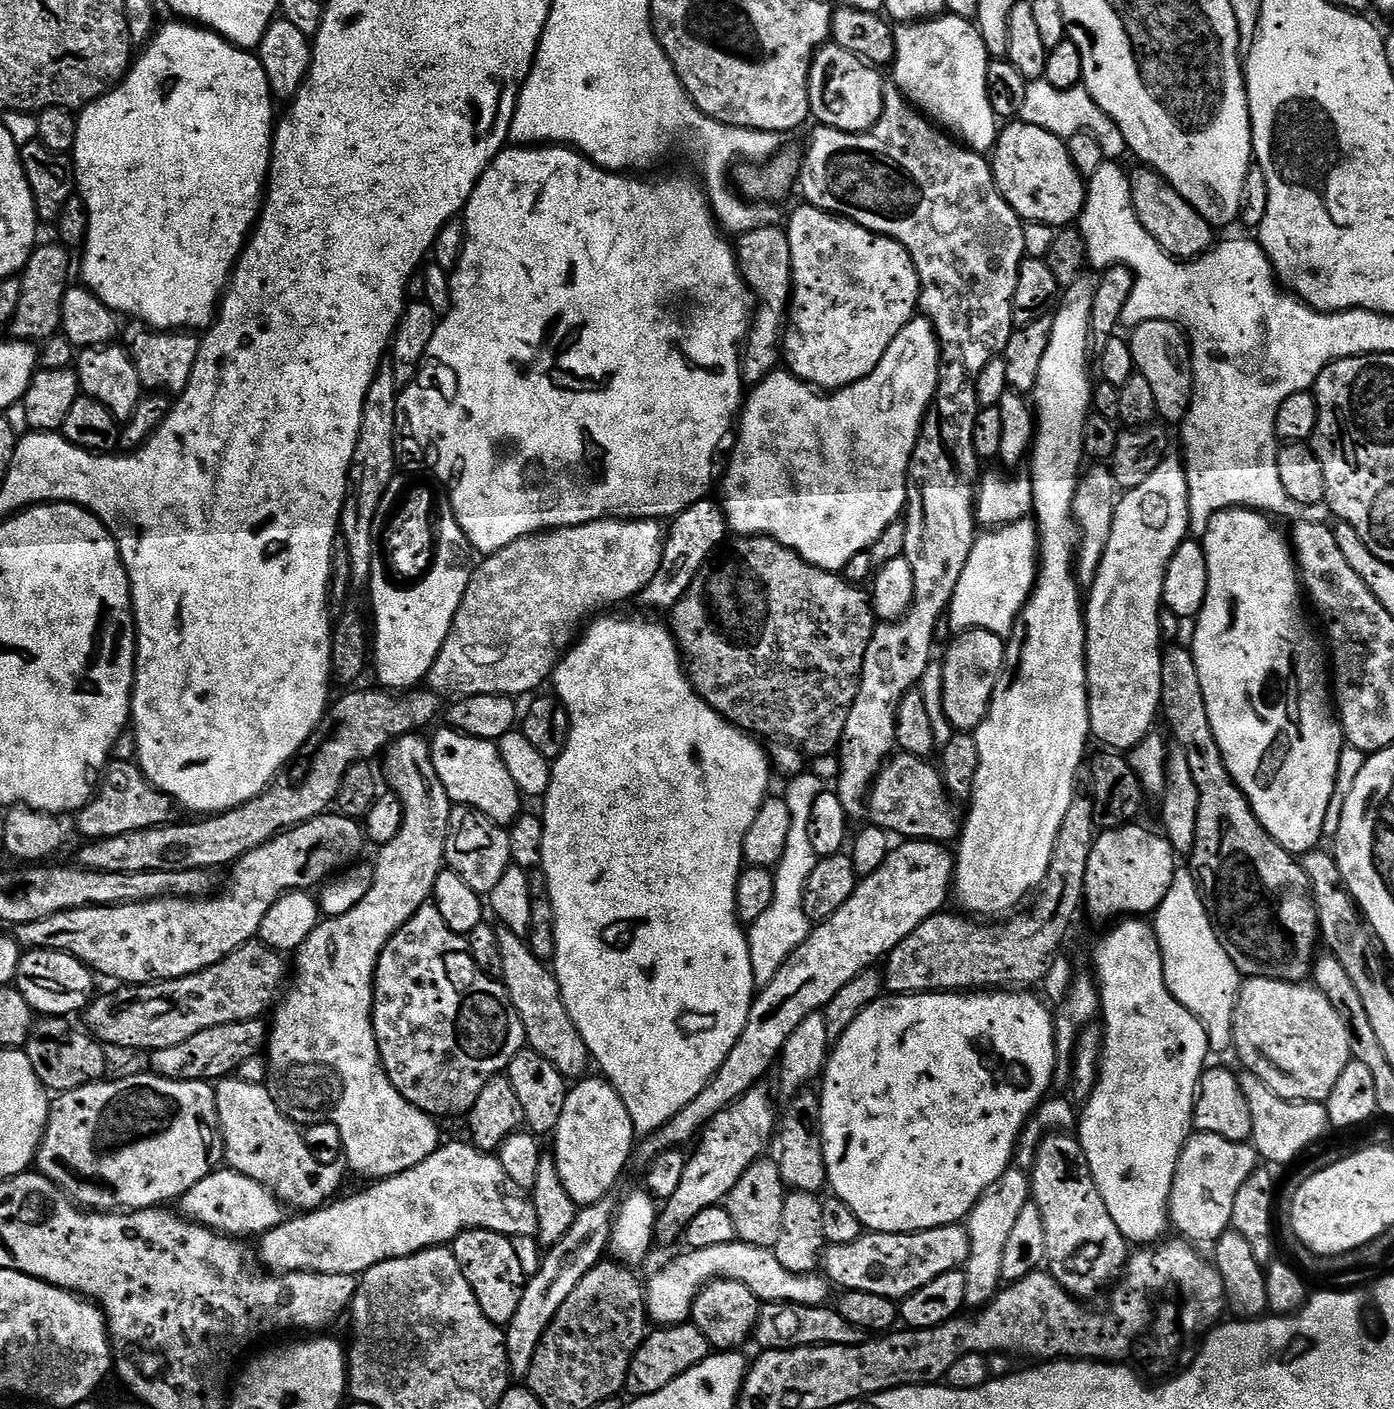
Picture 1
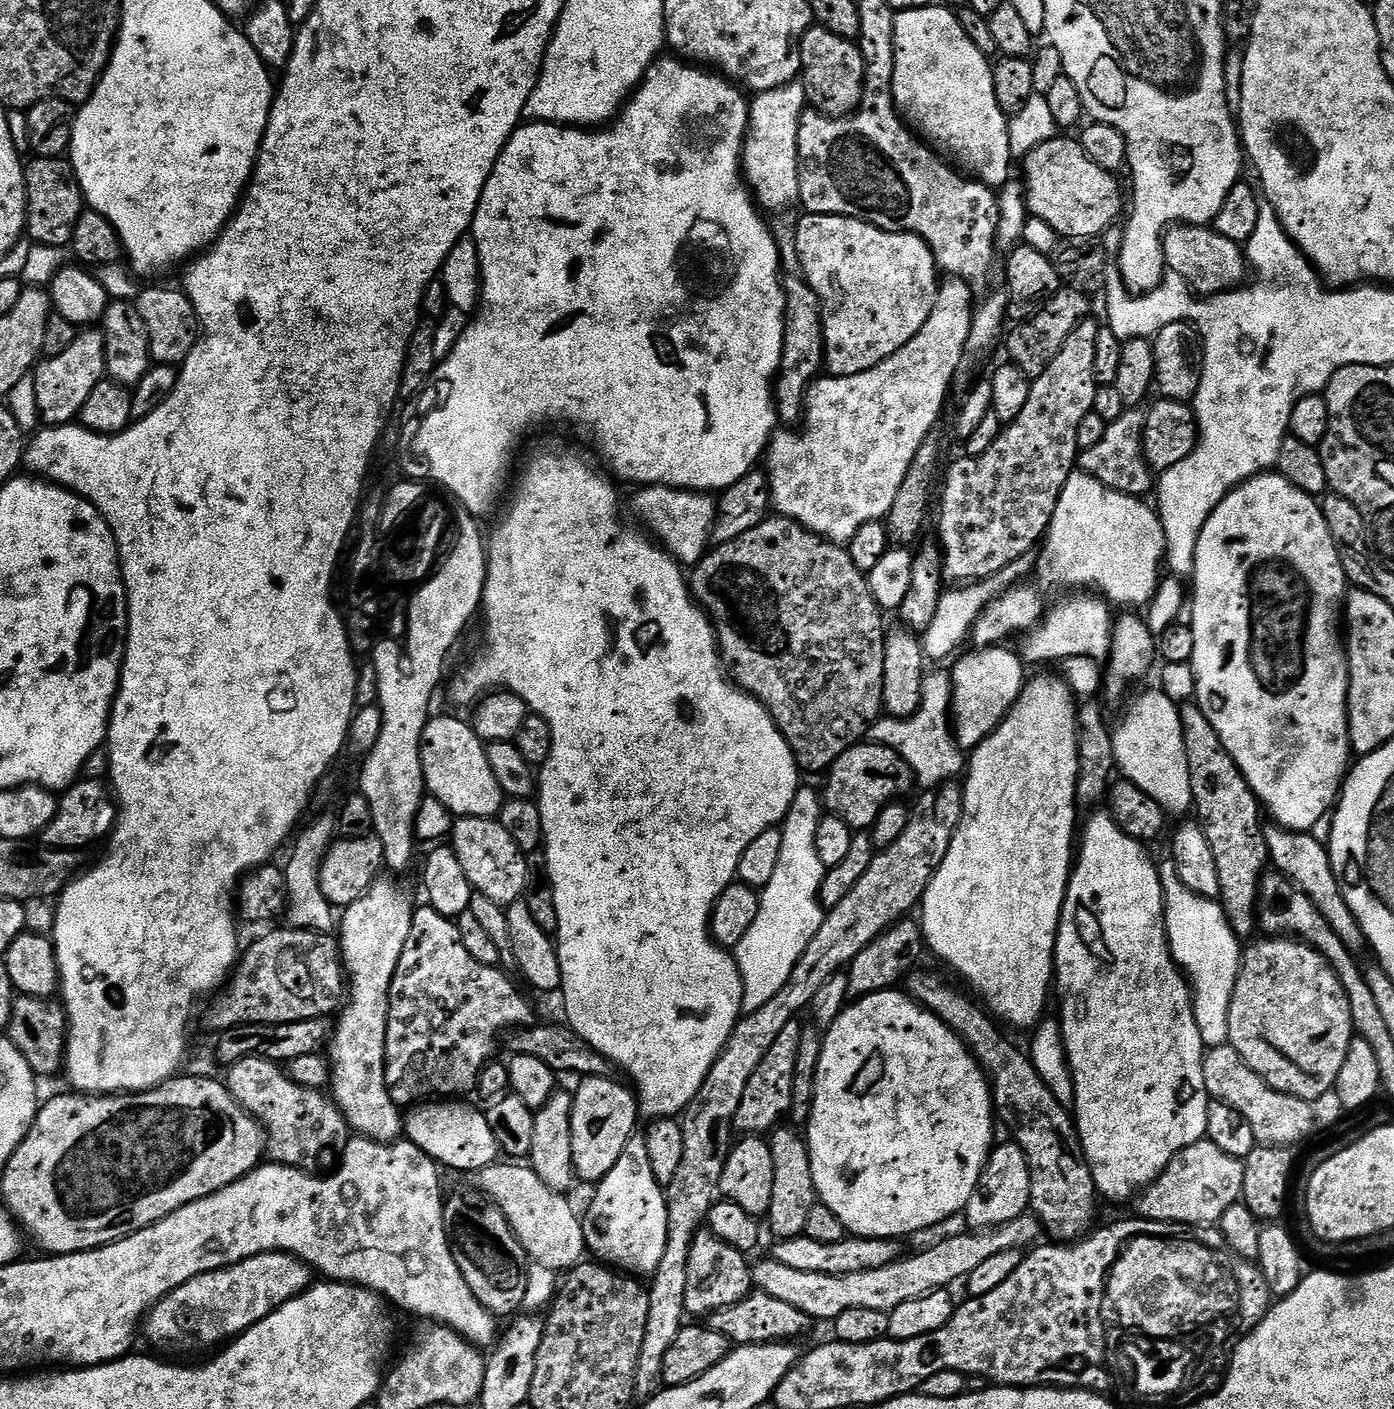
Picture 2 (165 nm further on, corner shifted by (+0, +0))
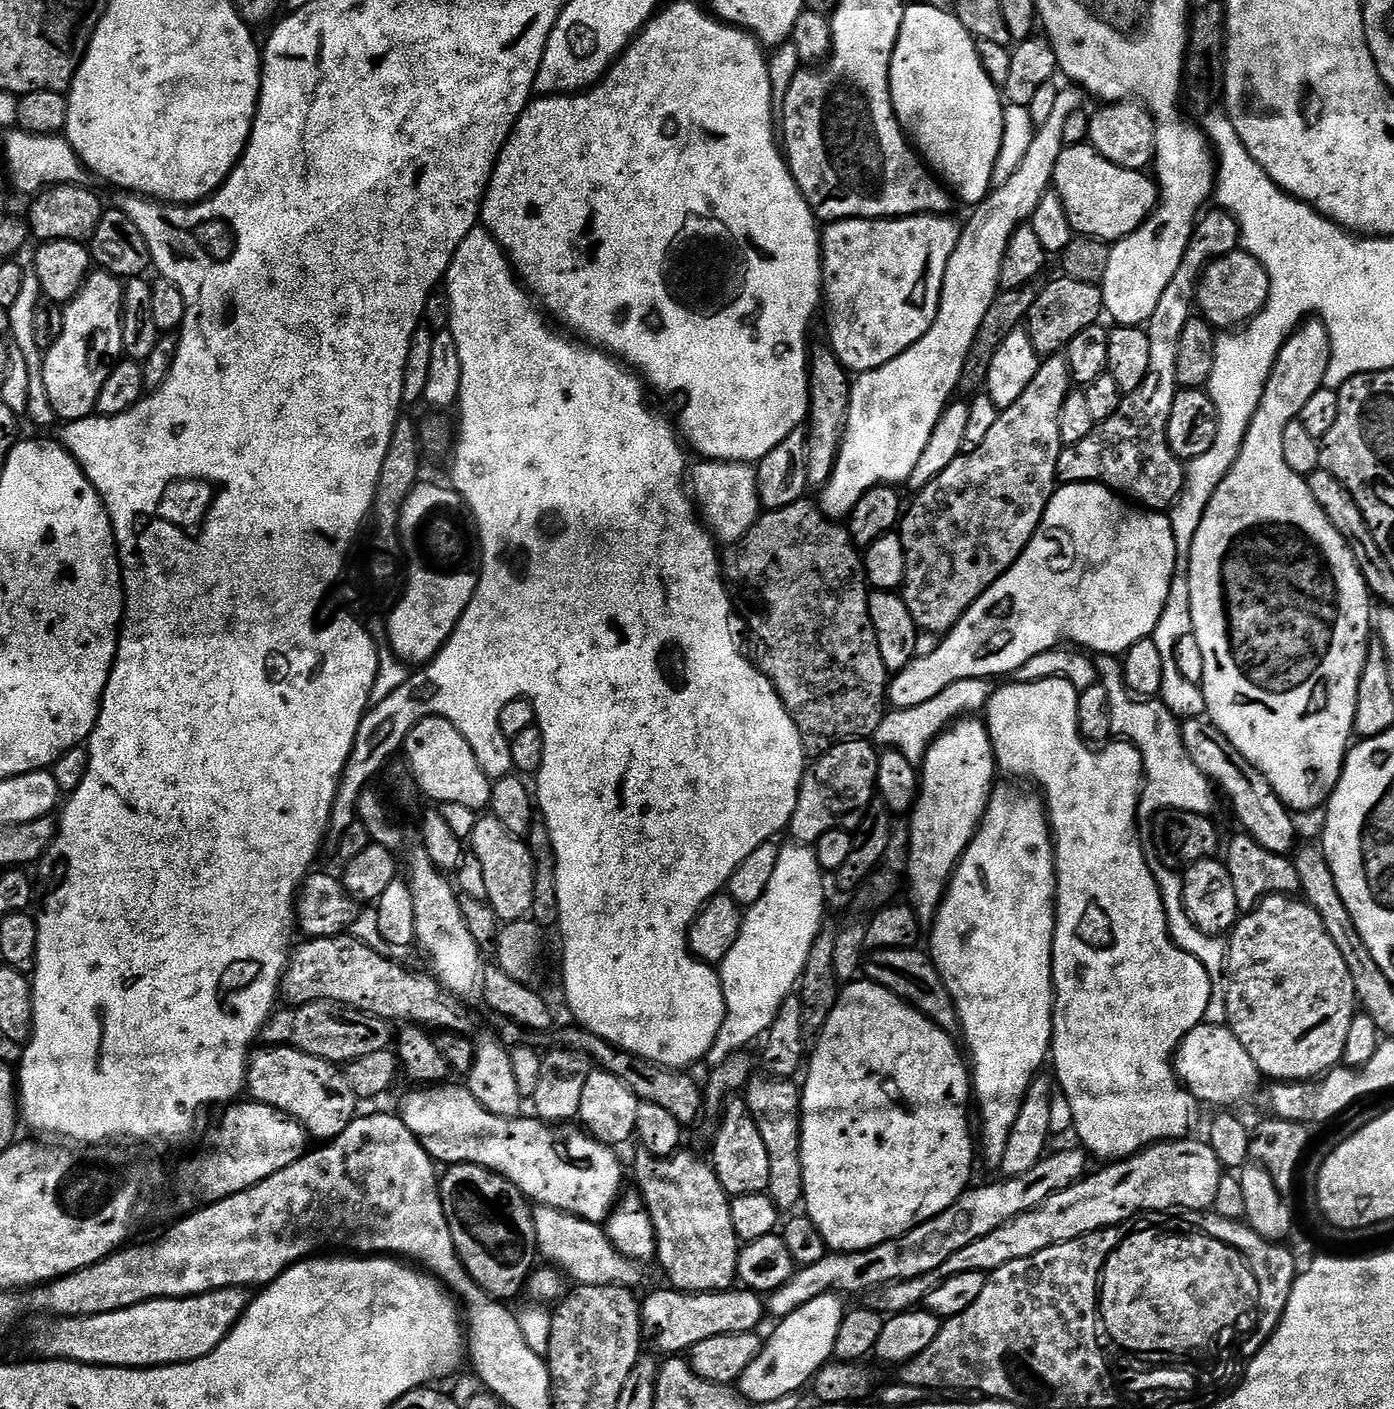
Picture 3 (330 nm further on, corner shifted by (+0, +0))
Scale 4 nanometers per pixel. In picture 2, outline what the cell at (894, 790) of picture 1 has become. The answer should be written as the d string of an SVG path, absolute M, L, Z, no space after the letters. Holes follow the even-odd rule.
M869 742L855 744L837 758L826 773L822 803L833 816L841 816L853 830L868 830L888 804L914 788L912 770L894 750Z

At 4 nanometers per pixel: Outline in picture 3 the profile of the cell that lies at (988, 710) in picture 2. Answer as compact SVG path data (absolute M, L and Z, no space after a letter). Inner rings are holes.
M1051 676L1045 680L1035 680L1029 684L1023 682L1015 683L1016 684L1004 684L1001 688L997 687L995 691L993 691L992 697L990 697L986 705L986 713L988 712L988 716L986 715L986 723L999 771L1004 773L1010 771L1011 768L1020 768L1016 772L1017 778L1020 779L1017 781L1028 782L1024 780L1032 779L1033 782L1037 784L1035 787L1042 793L1044 807L1048 813L1048 827L1052 838L1052 847L1056 850L1056 937L1052 943L1052 990L1054 999L1052 1001L1052 1047L1050 1049L1050 1064L1053 1064L1053 1066L1056 1067L1056 1072L1054 1071L1054 1080L1058 1085L1059 1091L1063 1092L1066 1102L1070 1102L1070 1114L1072 1115L1074 1136L1077 1136L1077 1138L1081 1140L1079 1143L1082 1145L1083 1151L1091 1154L1093 1157L1096 1155L1098 1159L1104 1160L1100 1162L1115 1162L1124 1160L1128 1156L1133 1156L1136 1152L1140 1152L1143 1148L1149 1148L1152 1144L1163 1144L1165 1140L1182 1140L1193 1135L1192 1127L1200 1120L1202 1105L1200 1101L1194 1099L1190 1093L1188 1093L1188 1089L1180 1083L1180 1077L1176 1074L1173 1060L1176 1049L1179 1048L1180 1043L1186 1038L1186 1034L1190 1034L1190 1030L1194 1030L1200 1024L1205 1023L1204 1015L1206 1014L1206 1006L1209 1005L1211 996L1211 976L1207 973L1206 966L1204 966L1202 962L1184 952L1176 945L1175 941L1172 940L1172 936L1168 932L1167 914L1163 906L1163 895L1160 892L1158 882L1154 880L1154 874L1150 872L1150 867L1147 865L1149 857L1144 854L1142 849L1140 849L1140 840L1136 837L1136 816L1138 817L1138 813L1140 812L1140 793L1144 786L1144 759L1142 758L1142 754L1136 748L1135 744L1130 744L1123 738L1117 739L1115 742L1105 743L1103 746L1097 748L1093 747L1089 741L1085 740L1084 736L1080 733L1080 727L1078 726L1078 698L1080 697L1080 693L1077 692L1076 687L1070 682L1066 682L1057 676Z

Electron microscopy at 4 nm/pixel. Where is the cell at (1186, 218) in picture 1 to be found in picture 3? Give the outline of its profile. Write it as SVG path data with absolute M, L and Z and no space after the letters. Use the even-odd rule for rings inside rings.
M1237 250L1213 260L1196 284L1196 303L1199 315L1216 330L1236 330L1262 311L1270 294L1270 278L1249 252Z

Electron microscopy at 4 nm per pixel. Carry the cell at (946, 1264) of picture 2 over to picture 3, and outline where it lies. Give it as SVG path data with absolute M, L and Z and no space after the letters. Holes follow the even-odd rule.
M1185 1138L1182 1140L1165 1140L1163 1144L1152 1144L1149 1148L1143 1148L1133 1156L1124 1160L1109 1163L1101 1172L1085 1175L1083 1180L1071 1184L1066 1190L1055 1192L1046 1202L1042 1202L1034 1210L1026 1214L1018 1214L1010 1222L998 1226L998 1230L990 1230L986 1238L978 1238L978 1242L970 1242L954 1258L946 1258L938 1270L934 1270L925 1276L899 1280L893 1284L883 1284L881 1288L873 1288L867 1293L867 1307L873 1308L881 1314L895 1314L898 1312L911 1312L917 1306L927 1301L930 1290L934 1290L944 1281L945 1276L954 1274L966 1274L967 1272L982 1272L991 1274L996 1272L1006 1262L1018 1262L1018 1258L1030 1258L1030 1254L1038 1254L1038 1250L1046 1250L1055 1244L1065 1244L1074 1238L1089 1236L1091 1232L1098 1232L1101 1228L1114 1228L1117 1224L1123 1224L1141 1214L1168 1214L1173 1210L1184 1212L1202 1212L1213 1207L1215 1194L1218 1192L1222 1169L1218 1162L1218 1154L1203 1139Z

